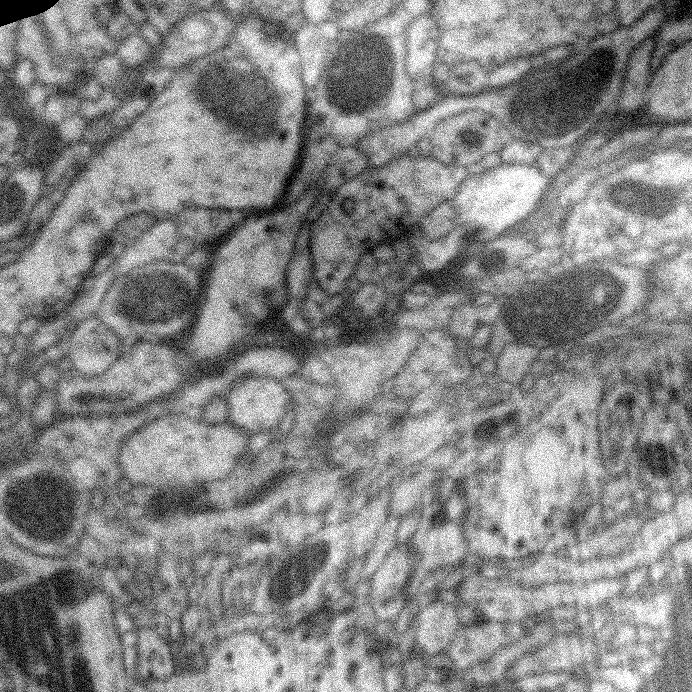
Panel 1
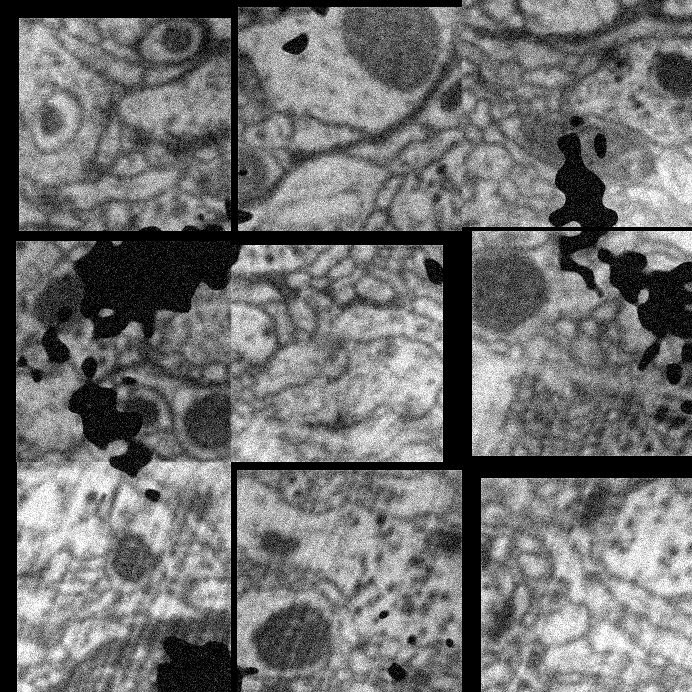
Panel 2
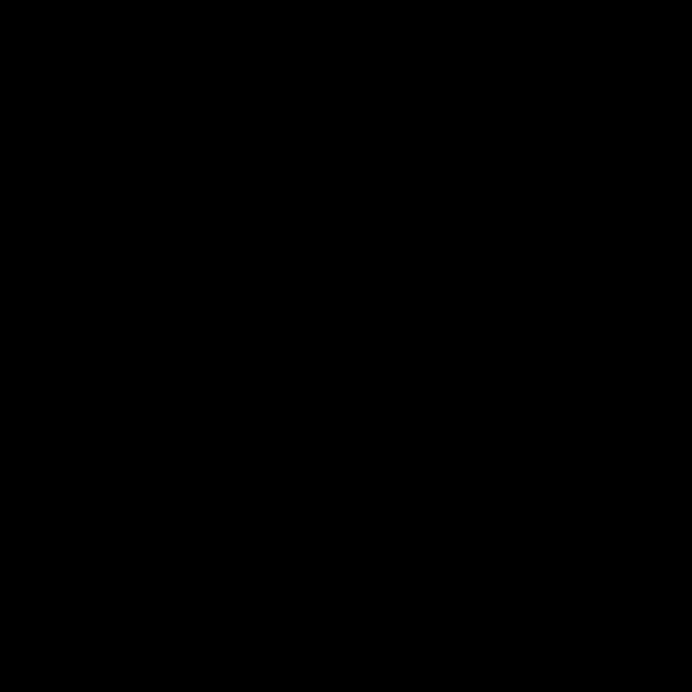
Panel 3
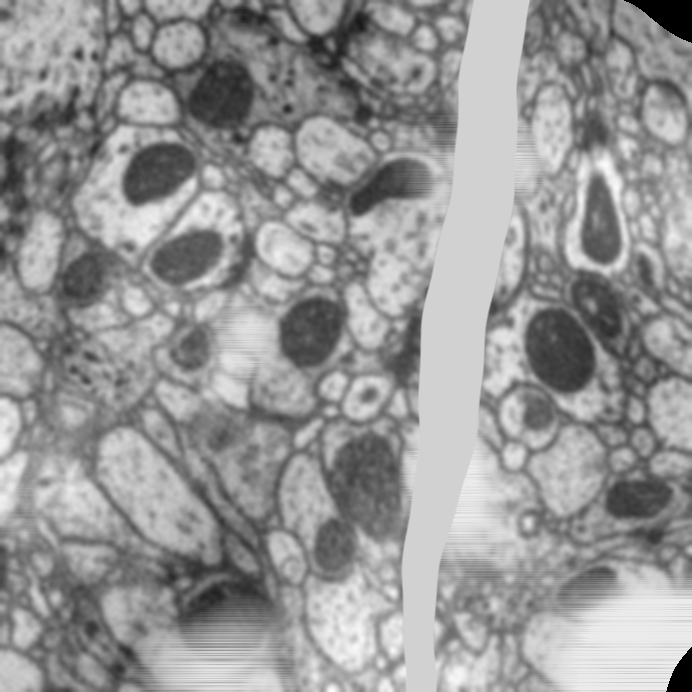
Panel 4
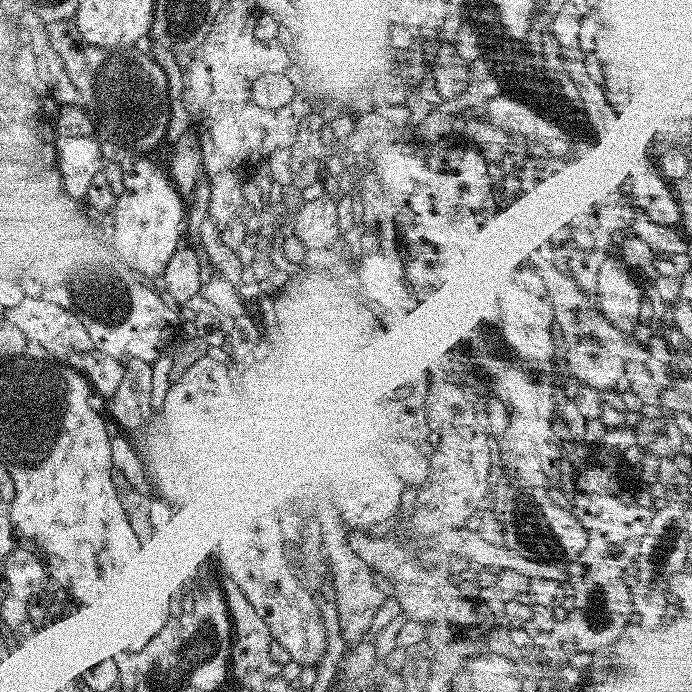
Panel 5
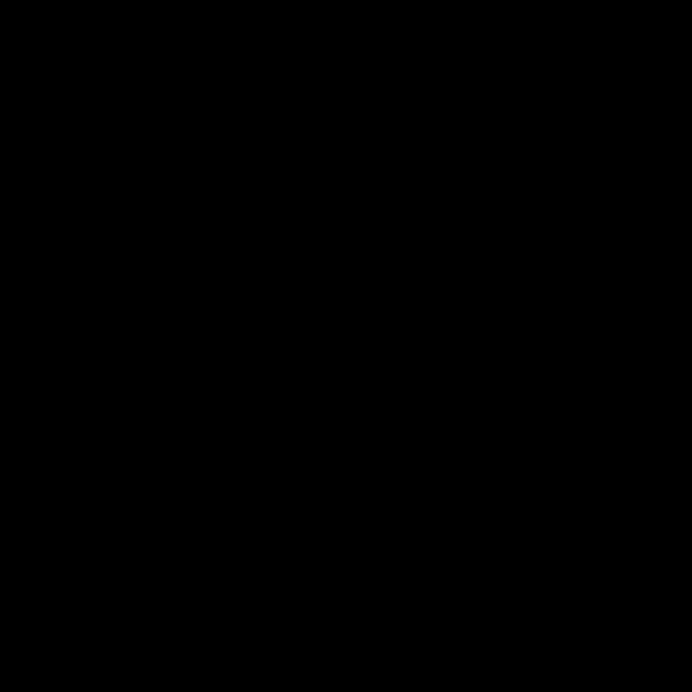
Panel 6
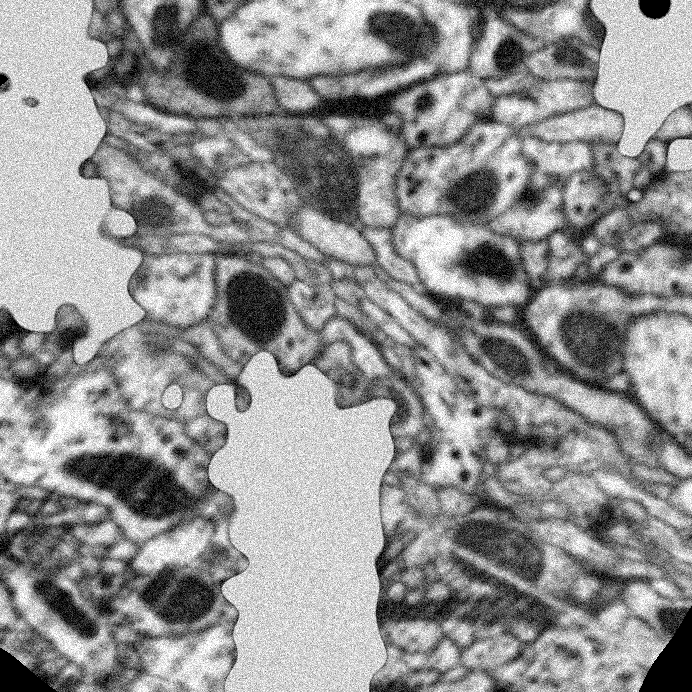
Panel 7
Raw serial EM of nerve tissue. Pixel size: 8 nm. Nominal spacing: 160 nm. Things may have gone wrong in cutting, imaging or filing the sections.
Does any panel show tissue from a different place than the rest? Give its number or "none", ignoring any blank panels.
4

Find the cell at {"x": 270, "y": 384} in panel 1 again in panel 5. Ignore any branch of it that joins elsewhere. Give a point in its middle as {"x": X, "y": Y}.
{"x": 368, "y": 493}

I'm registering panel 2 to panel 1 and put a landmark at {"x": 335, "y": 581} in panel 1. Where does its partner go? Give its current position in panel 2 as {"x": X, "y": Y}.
{"x": 507, "y": 530}

